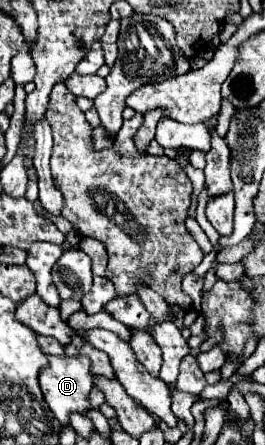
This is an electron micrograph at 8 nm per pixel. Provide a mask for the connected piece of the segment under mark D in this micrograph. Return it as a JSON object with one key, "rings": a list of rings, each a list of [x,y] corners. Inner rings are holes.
{"rings":[[[48,355],[48,369],[42,369],[38,381],[40,381],[40,389],[44,393],[44,401],[48,403],[50,411],[62,425],[68,425],[70,413],[84,413],[90,409],[88,393],[92,389],[92,373],[90,373],[90,361],[86,357],[82,357],[82,355],[76,355],[76,357]]]}

